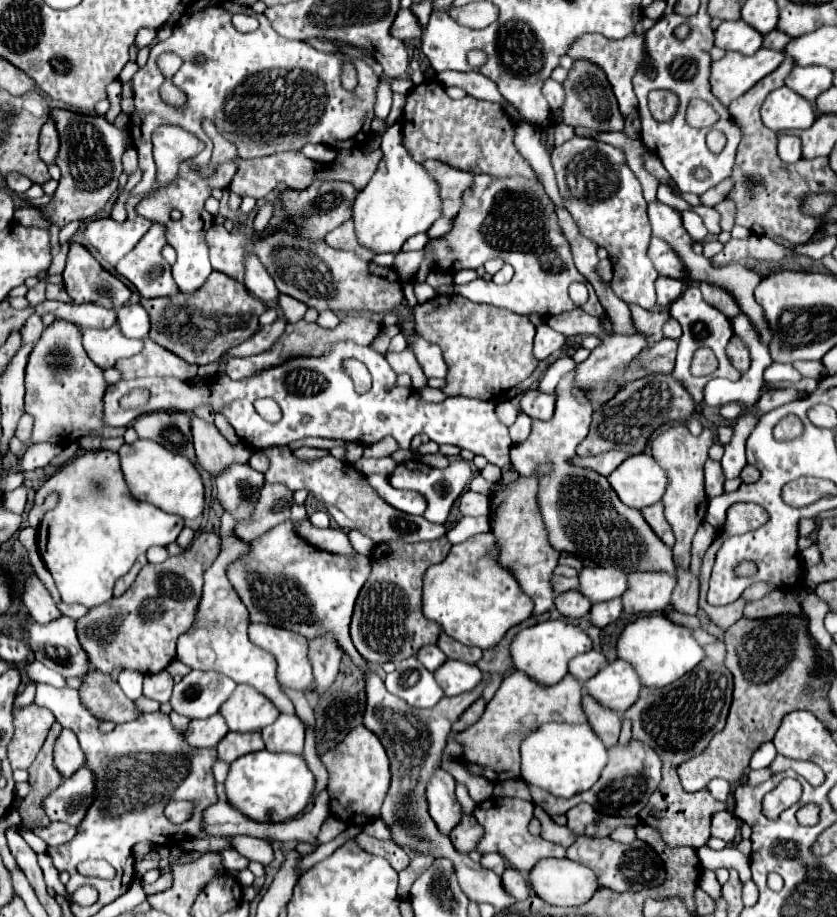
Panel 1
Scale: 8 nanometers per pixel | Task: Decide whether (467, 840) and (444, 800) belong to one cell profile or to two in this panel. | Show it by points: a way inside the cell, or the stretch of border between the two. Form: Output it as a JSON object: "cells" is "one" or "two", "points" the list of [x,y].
{"cells":"two","points":[[449,835],[450,832],[454,829],[454,826],[458,825],[459,819],[461,818],[461,813],[463,812]]}

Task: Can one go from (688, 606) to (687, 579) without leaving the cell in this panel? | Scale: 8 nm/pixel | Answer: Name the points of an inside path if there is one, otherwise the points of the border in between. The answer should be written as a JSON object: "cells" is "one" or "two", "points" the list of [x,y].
{"cells":"one","points":[[685,603]]}

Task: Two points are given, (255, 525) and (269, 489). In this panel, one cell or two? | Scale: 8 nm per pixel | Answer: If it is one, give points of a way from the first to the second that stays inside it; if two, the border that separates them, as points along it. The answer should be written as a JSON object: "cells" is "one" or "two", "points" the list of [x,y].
{"cells":"one","points":[[261,508]]}

